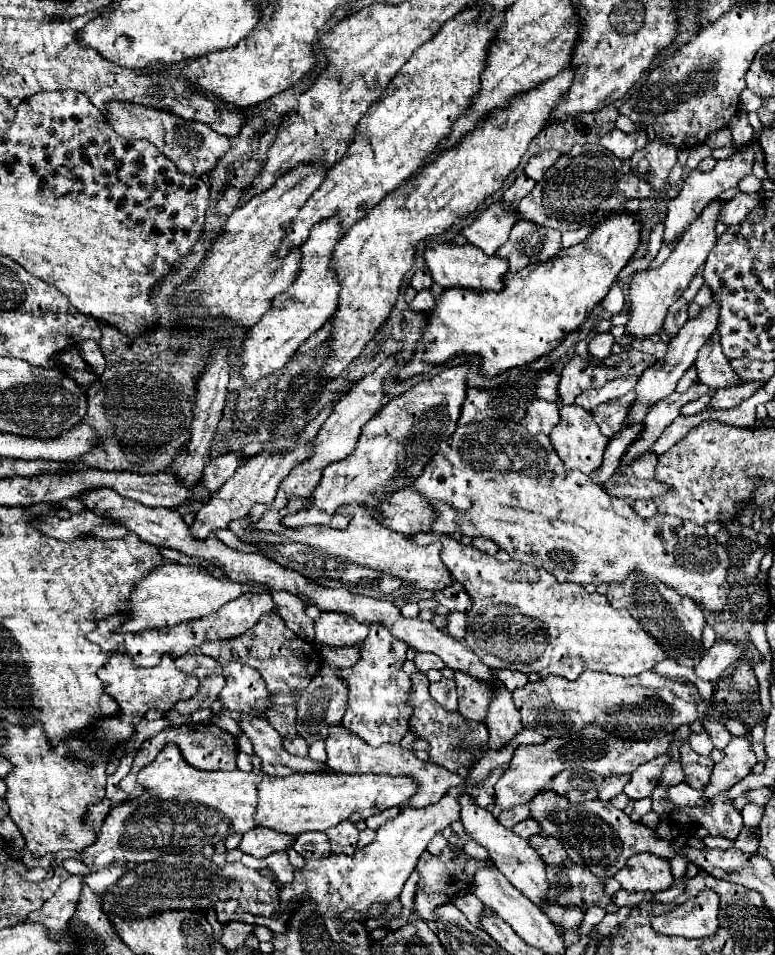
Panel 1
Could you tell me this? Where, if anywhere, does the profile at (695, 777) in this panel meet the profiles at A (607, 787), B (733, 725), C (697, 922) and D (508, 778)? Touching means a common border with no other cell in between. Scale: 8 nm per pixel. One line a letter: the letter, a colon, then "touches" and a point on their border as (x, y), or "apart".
A: apart
B: apart
C: apart
D: touches (680, 763)

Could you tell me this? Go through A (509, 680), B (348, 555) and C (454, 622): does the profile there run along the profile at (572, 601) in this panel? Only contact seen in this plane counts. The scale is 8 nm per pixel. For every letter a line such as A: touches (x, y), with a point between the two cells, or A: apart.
A: touches (512, 669)
B: touches (440, 552)
C: touches (465, 627)

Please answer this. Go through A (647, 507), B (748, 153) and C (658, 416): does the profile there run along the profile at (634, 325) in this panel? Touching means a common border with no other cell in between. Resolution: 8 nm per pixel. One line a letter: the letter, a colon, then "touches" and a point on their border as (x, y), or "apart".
A: apart
B: touches (697, 215)
C: apart

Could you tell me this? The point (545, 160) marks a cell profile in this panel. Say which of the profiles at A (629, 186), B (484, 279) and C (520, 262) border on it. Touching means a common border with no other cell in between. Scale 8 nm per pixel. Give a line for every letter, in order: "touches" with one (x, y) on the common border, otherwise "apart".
A: touches (548, 168)
B: apart
C: apart

